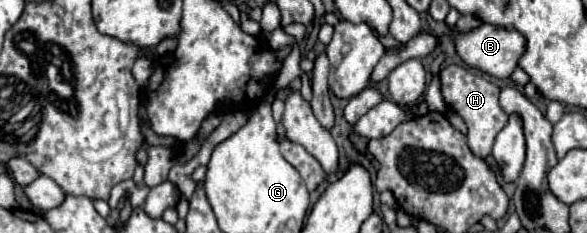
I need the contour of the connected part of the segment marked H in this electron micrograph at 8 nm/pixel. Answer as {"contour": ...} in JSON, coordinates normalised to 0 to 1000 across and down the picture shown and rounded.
{"contour":[[[779,275],[758,283],[748,309],[748,335],[751,335],[751,395],[755,395],[755,421],[758,421],[758,446],[765,464],[772,464],[796,532],[796,618],[799,618],[802,652],[809,670],[819,670],[819,678],[833,670],[847,567],[864,524],[864,489],[850,455],[850,421],[847,421],[850,412],[850,369],[836,361],[823,326],[813,326],[813,318],[799,309],[789,283],[779,283]]]}

